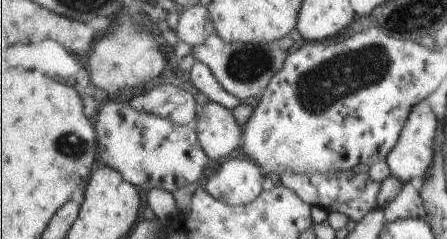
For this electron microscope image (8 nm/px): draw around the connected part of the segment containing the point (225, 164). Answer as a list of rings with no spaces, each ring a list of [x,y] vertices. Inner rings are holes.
[[[237,154],[216,165],[207,173],[206,190],[223,203],[242,206],[255,201],[264,190],[261,168]]]

